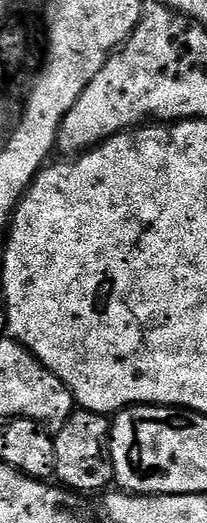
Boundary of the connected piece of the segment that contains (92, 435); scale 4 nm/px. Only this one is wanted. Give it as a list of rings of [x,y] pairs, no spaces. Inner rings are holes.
[[[73,410],[70,418],[54,432],[55,479],[76,494],[103,493],[114,480],[109,439],[110,420],[105,413]]]

